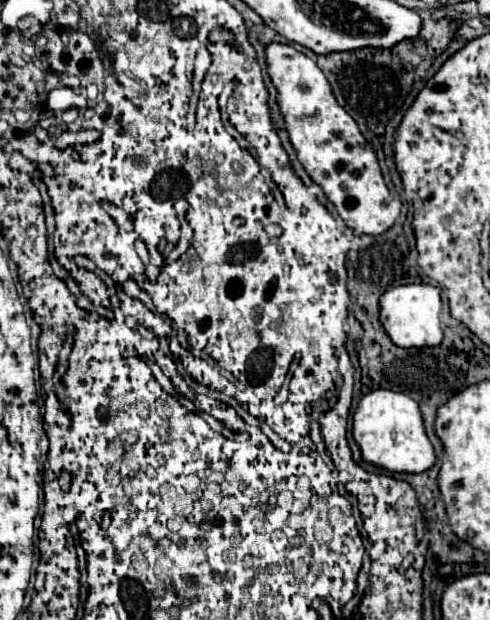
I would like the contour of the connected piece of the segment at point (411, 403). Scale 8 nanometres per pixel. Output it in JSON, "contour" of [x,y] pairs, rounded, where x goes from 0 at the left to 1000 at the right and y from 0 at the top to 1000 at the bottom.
{"contour":[[[767,627],[767,631],[743,637],[722,666],[718,698],[722,698],[727,715],[739,724],[739,737],[751,747],[788,753],[792,760],[865,763],[890,744],[886,718],[878,715],[878,708],[869,702],[853,647],[845,647],[841,640],[812,634],[812,631]]]}

